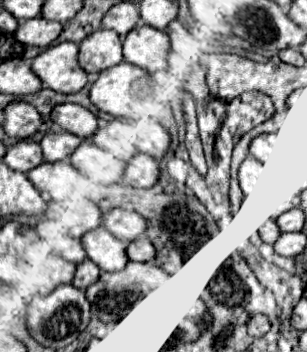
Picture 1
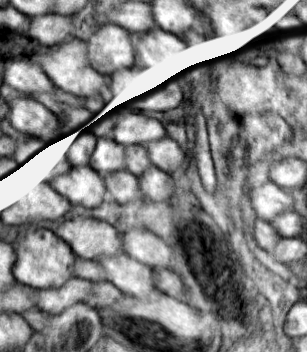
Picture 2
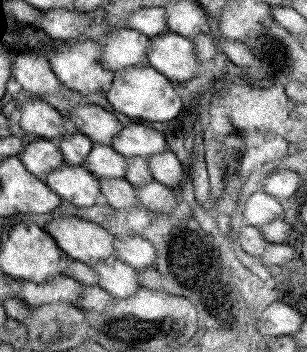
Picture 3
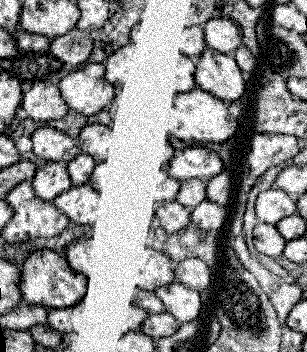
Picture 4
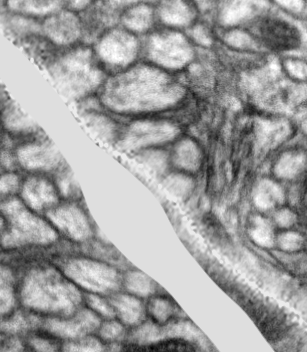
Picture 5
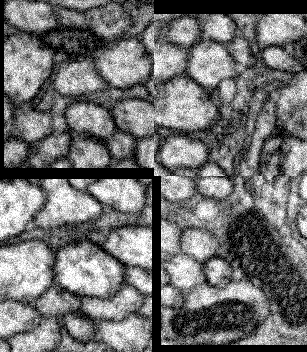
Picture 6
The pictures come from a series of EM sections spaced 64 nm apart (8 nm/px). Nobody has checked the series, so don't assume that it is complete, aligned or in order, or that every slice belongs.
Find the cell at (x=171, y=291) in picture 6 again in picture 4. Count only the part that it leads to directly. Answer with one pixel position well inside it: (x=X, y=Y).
(x=158, y=325)

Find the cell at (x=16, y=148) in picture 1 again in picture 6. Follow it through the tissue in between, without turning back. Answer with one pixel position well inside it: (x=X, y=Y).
(x=89, y=155)

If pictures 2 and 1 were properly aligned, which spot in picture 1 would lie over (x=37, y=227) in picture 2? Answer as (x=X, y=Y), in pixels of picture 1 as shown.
(x=17, y=224)

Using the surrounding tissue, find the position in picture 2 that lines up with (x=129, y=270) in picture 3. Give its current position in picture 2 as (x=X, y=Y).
(x=147, y=271)

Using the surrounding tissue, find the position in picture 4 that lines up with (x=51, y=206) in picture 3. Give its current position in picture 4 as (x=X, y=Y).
(x=59, y=226)

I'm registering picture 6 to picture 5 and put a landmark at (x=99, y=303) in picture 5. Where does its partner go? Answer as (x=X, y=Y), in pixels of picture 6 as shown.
(x=138, y=277)

